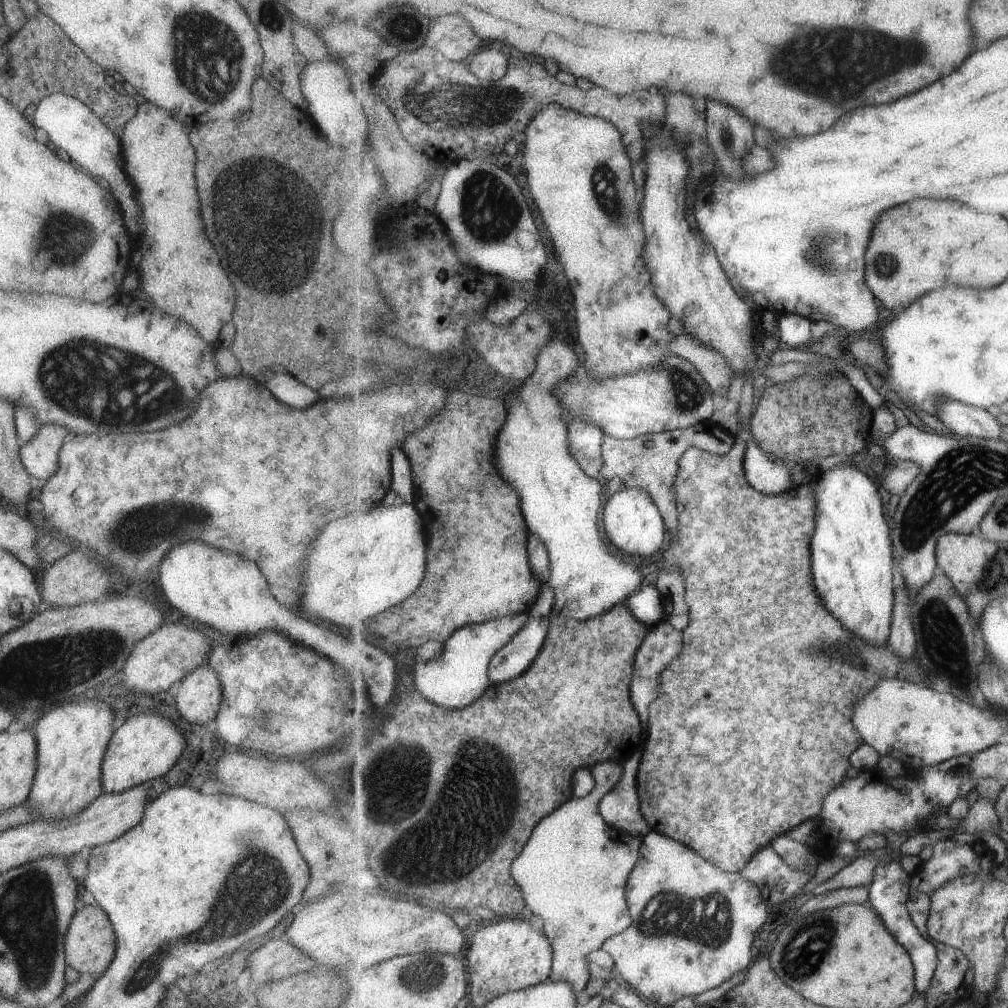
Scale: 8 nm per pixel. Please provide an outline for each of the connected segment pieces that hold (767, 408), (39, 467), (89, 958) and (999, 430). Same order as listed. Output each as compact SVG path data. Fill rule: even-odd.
M844 374L801 376L763 389L758 407L750 419L751 436L761 450L778 455L798 455L803 460L840 454L849 458L873 443L874 410L855 390Z
M57 424L40 425L35 436L19 446L19 458L29 476L47 480L57 470L57 456L61 442L68 434Z
M97 905L77 906L63 936L63 946L67 966L80 974L89 973L96 977L103 974L115 956L115 934L105 912Z
M943 400L935 414L947 428L959 437L977 436L987 440L1001 440L1005 425L985 408L975 408L959 400Z

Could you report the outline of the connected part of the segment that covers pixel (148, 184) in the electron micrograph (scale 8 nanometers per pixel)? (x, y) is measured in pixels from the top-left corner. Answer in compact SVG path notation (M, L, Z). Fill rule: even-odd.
M143 102L137 104L133 116L124 124L121 134L121 154L125 174L135 190L139 208L141 208L141 262L139 262L139 284L147 298L169 316L185 320L207 344L218 345L218 334L223 324L231 322L235 304L235 288L227 280L225 272L219 266L217 254L209 244L199 210L195 208L197 198L194 166L196 152L188 138L188 129L183 122L173 118L166 110Z

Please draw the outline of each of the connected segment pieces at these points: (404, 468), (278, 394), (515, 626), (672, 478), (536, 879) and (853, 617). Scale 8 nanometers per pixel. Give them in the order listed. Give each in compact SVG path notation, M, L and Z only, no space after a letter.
M403 446L395 447L392 450L392 475L391 492L398 495L399 502L415 502L417 491L415 490L411 461Z
M289 373L274 374L265 385L279 402L290 408L307 408L319 398L317 391L299 382Z
M517 614L509 618L503 616L460 628L445 642L445 650L437 660L422 660L415 665L413 681L419 694L423 694L433 704L453 710L477 702L493 683L488 671L491 659L500 648L509 644L521 632L530 616L530 614Z
M711 421L700 422L683 430L664 432L663 434L648 434L635 439L617 439L604 434L603 460L605 466L599 472L599 478L605 484L614 478L621 478L626 487L635 487L649 492L661 509L665 524L668 527L669 540L673 544L673 534L679 532L679 512L677 512L676 478L680 472L680 462L689 448L700 448L716 455L725 455L733 448L736 435L723 430L718 423Z
M602 762L593 767L597 786L589 796L574 798L561 808L549 813L533 830L524 851L513 861L511 872L521 886L526 900L527 914L536 914L544 921L543 930L547 933L553 947L553 966L549 980L569 982L584 999L584 990L592 978L589 970L589 954L598 951L612 936L627 930L632 923L627 889L629 876L640 859L639 850L643 844L642 836L630 836L611 826L600 811L600 802L607 790L614 789L623 778L621 762Z
M837 465L822 471L810 484L817 496L817 536L813 538L813 574L817 590L827 608L837 614L841 624L867 644L887 646L892 635L892 616L896 604L894 582L895 552L892 529L885 518L885 506L875 482L861 470L848 465Z

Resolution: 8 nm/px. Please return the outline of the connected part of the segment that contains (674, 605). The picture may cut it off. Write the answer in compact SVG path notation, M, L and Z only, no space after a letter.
M679 570L659 571L656 587L662 596L665 620L673 624L677 630L684 631L691 624L691 620L683 576L679 574Z

